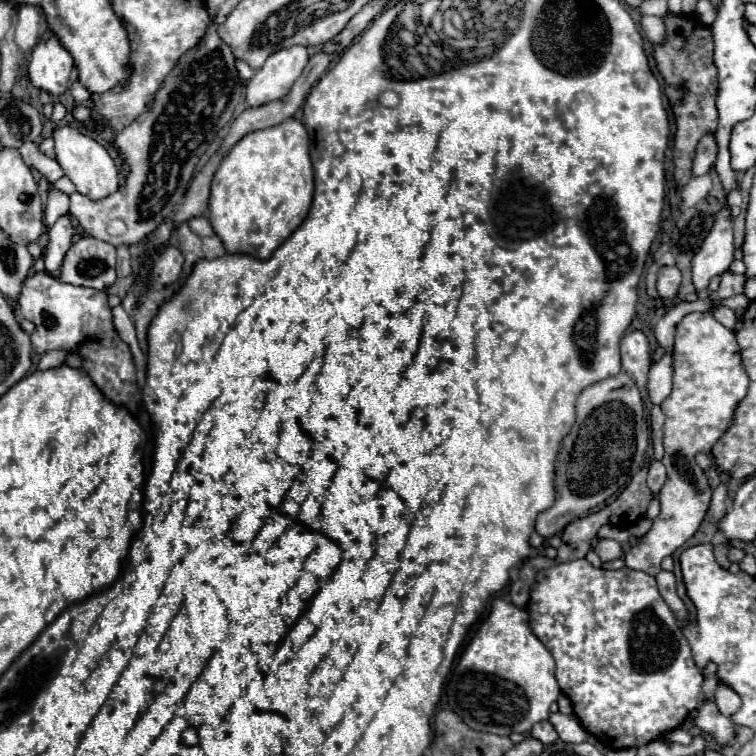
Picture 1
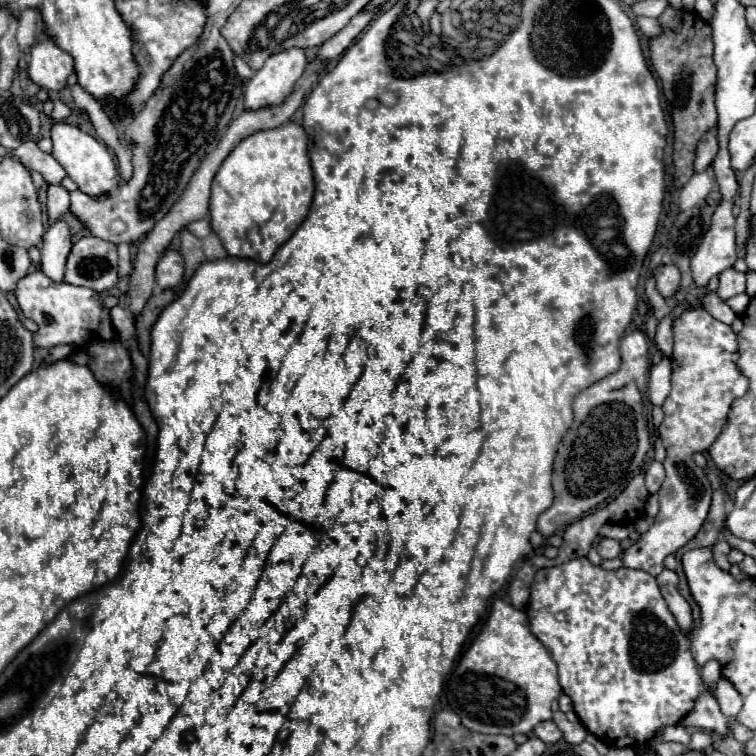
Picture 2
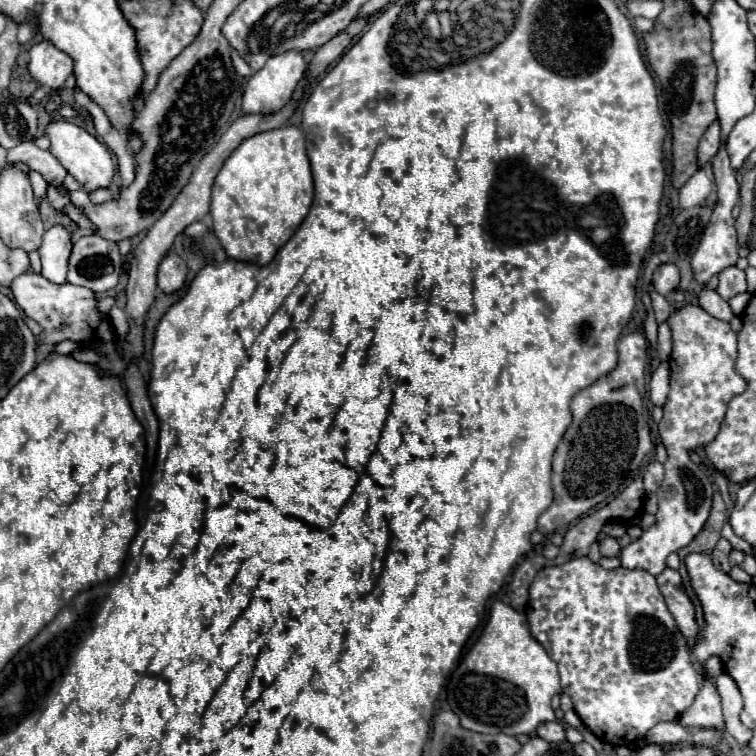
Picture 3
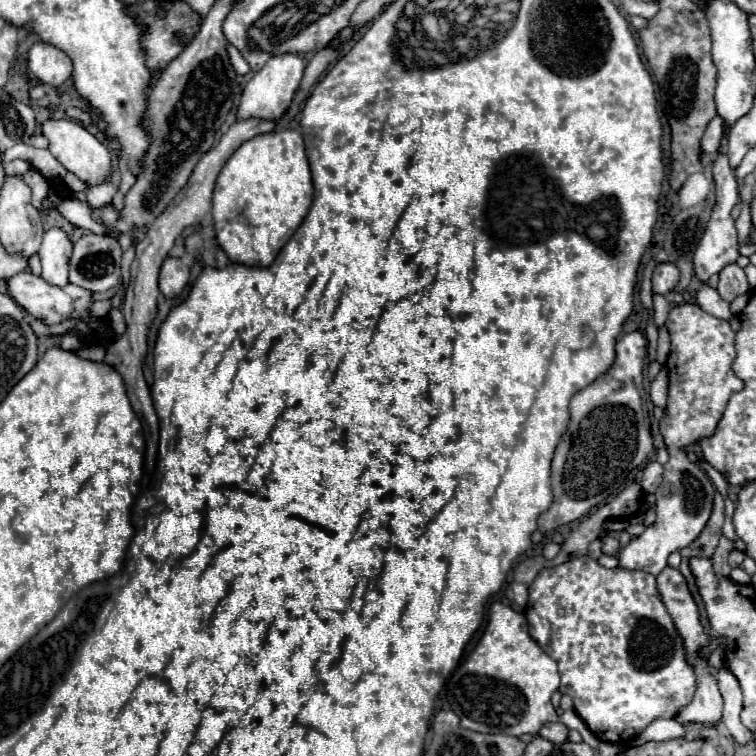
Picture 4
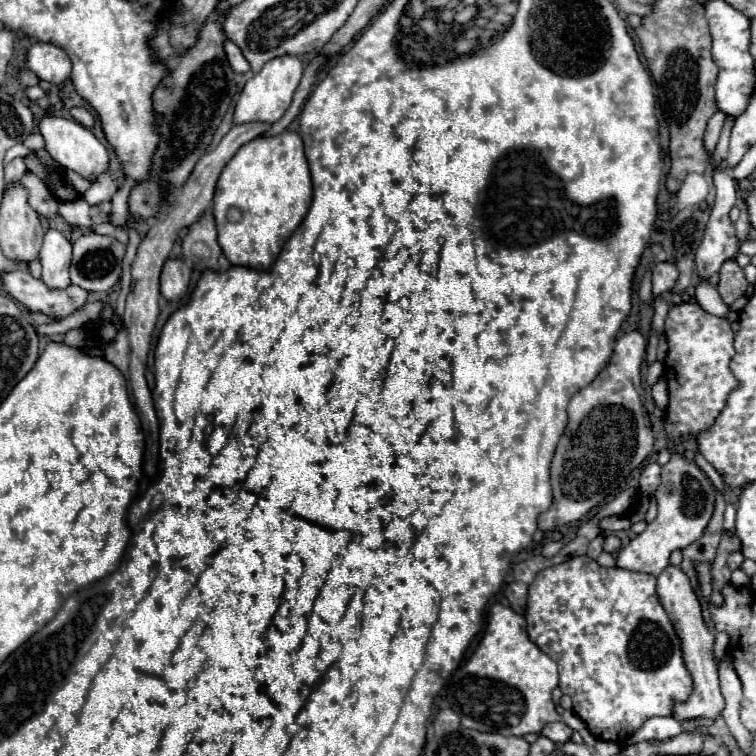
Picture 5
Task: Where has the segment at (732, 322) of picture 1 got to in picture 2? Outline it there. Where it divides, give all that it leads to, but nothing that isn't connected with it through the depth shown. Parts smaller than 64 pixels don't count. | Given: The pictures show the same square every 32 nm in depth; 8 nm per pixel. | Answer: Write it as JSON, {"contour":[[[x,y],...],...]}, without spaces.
{"contour":[[[710,292],[710,294],[706,294],[704,298],[702,298],[702,302],[704,302],[704,308],[716,318],[716,320],[720,320],[720,322],[724,322],[724,324],[728,324],[728,326],[732,326],[732,322],[734,322],[734,318],[736,318],[736,314],[732,312],[732,308],[730,306],[726,306],[714,292]]]}

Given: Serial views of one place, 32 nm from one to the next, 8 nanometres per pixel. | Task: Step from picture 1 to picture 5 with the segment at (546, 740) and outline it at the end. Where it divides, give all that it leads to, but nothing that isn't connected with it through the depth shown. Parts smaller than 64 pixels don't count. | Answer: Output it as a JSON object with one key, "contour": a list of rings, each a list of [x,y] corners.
{"contour":[[[554,722],[554,724],[546,724],[540,734],[546,736],[546,738],[550,738],[556,744],[562,744],[562,742],[568,742],[570,740],[572,728],[568,728],[564,722]]]}

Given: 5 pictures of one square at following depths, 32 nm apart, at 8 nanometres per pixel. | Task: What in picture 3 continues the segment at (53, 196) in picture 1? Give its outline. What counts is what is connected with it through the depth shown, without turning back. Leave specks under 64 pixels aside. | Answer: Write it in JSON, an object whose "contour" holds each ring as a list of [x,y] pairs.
{"contour":[[[50,184],[48,186],[48,202],[50,202],[50,206],[56,210],[56,212],[64,212],[64,208],[66,208],[66,204],[70,202],[70,196],[68,196],[68,190],[64,188],[64,186],[54,186],[54,184]]]}

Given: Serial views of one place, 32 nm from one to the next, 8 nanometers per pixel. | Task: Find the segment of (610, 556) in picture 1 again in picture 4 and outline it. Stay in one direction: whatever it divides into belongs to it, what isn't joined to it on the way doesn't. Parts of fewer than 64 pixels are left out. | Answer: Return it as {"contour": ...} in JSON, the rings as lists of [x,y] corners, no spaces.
{"contour":[[[606,534],[602,536],[602,552],[608,554],[608,556],[616,556],[620,552],[620,542],[616,536],[612,534]]]}

